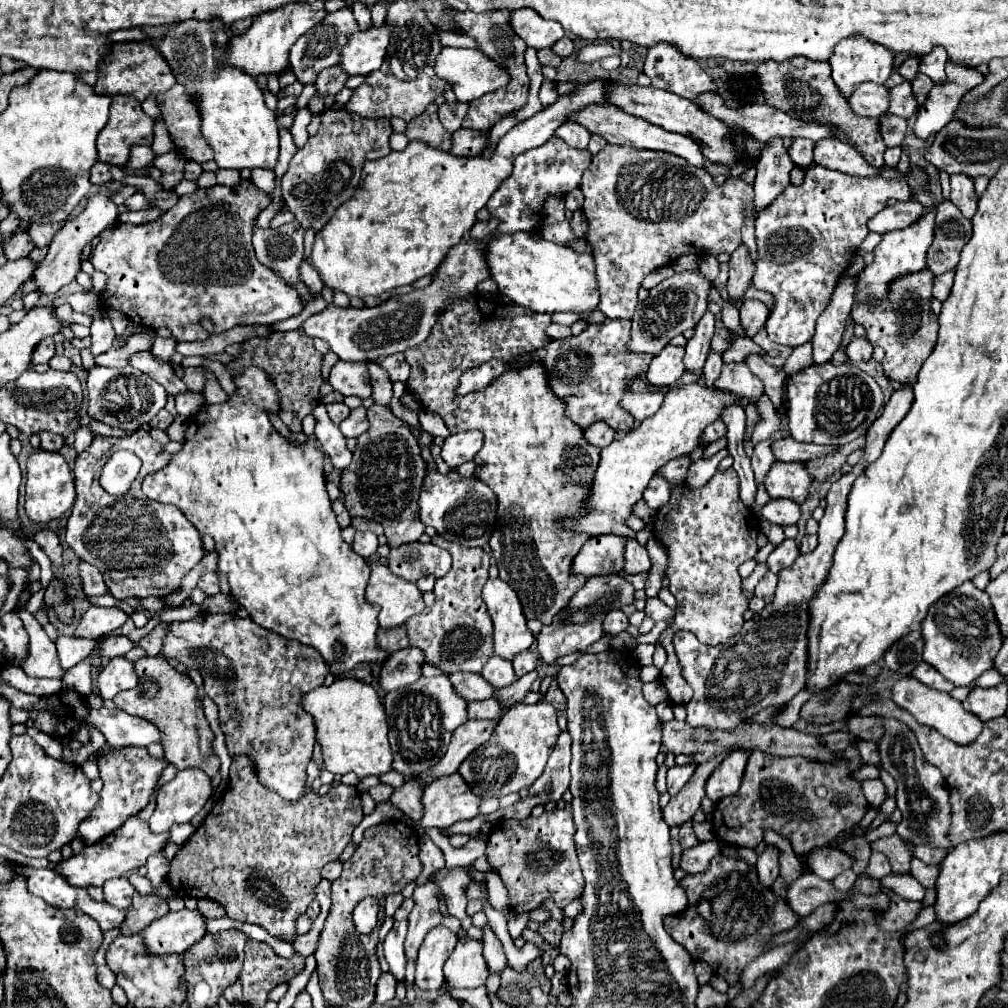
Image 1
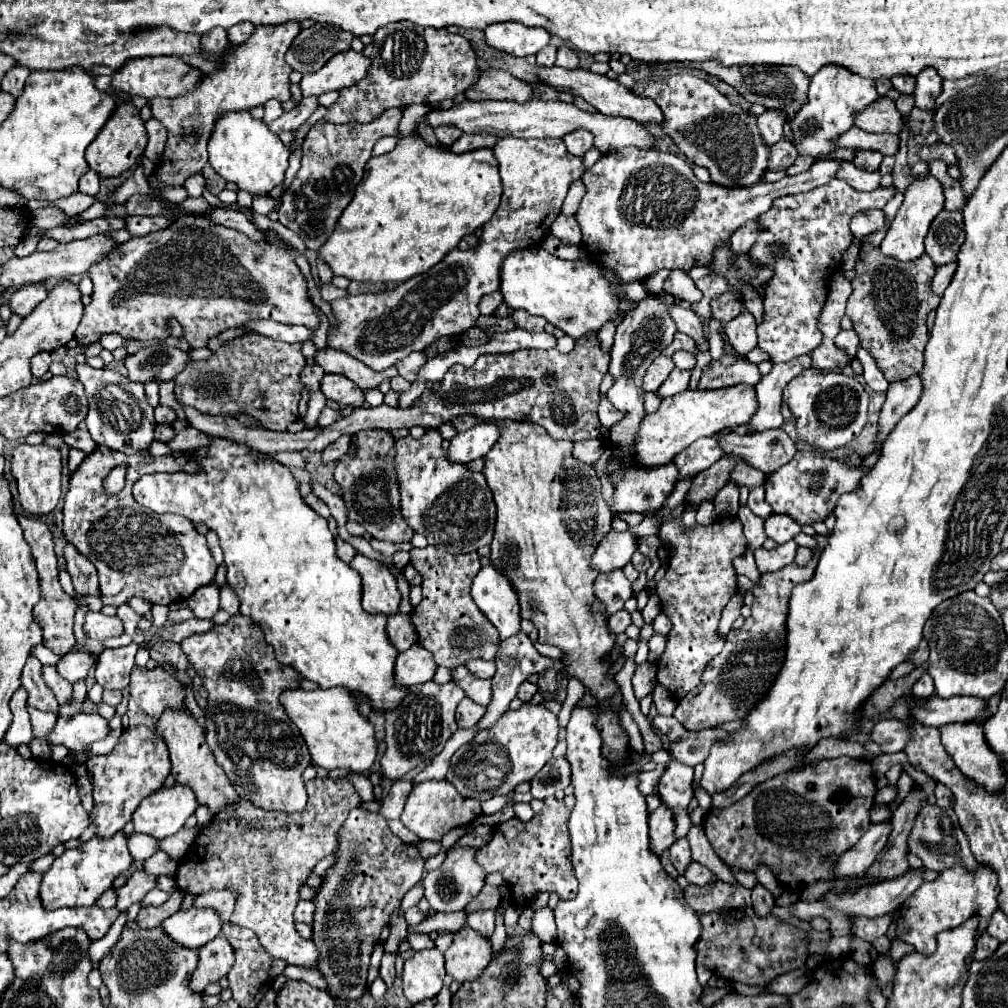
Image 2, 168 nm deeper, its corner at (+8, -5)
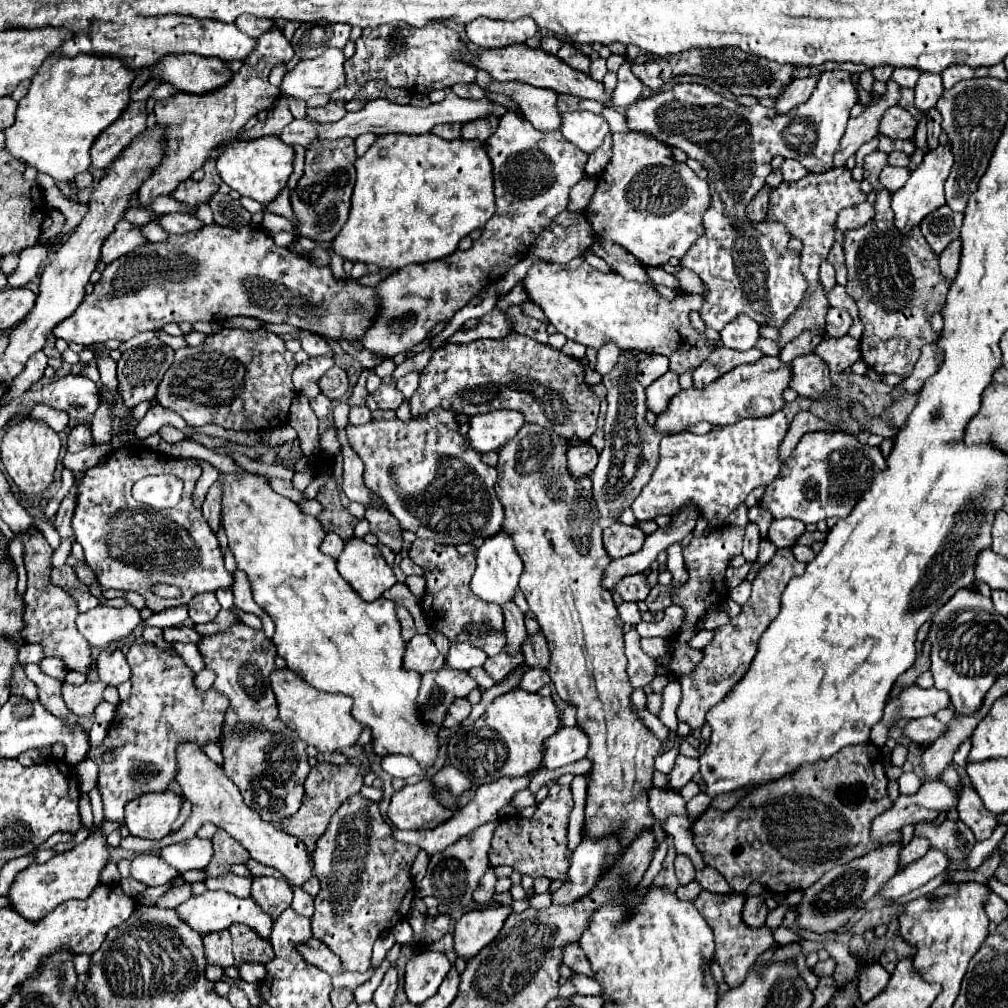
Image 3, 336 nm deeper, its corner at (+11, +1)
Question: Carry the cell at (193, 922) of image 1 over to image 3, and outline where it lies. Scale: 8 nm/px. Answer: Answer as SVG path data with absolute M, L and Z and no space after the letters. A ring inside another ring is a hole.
M204 892L200 896L192 896L190 900L186 900L184 904L180 904L176 908L176 914L182 922L186 922L192 930L196 930L202 936L224 930L224 928L232 926L234 922L244 922L244 924L252 926L264 940L268 940L270 932L272 932L272 918L268 918L268 914L264 914L252 898L234 898L228 892Z

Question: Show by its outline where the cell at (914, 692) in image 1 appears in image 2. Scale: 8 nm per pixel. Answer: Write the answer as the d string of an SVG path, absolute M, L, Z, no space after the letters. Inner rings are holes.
M967 722L967 724L949 724L949 726L941 726L941 740L943 740L943 746L947 748L949 756L953 758L955 766L967 776L971 778L973 782L979 782L987 792L995 794L995 792L1003 792L1005 784L1007 784L1007 776L1005 776L1005 770L999 762L999 758L991 752L991 748L987 746L985 742L985 736L983 736L983 728L981 724L975 724L975 722Z

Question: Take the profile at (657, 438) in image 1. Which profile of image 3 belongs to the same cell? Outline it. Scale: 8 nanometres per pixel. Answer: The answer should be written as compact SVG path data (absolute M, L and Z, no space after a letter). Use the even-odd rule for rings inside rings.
M762 356L756 364L744 364L736 366L734 370L726 372L720 380L714 380L702 390L688 388L680 390L670 402L664 412L656 416L654 430L656 432L668 432L678 434L686 432L690 426L708 420L710 424L736 424L738 418L760 418L780 410L784 406L782 390L788 386L788 374L790 366L784 366L780 358Z

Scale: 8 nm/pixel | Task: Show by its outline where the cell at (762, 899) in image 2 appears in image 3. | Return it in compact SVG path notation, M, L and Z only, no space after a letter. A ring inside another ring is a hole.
M748 896L746 898L742 918L748 926L752 926L752 928L762 926L766 922L766 914L768 914L768 908L764 902L764 896Z

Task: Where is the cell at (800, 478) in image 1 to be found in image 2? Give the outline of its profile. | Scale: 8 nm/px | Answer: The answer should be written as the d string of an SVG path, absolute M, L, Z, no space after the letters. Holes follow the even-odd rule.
M799 450L787 466L769 474L769 480L765 482L765 500L771 504L773 514L787 514L801 526L823 522L833 514L841 494L859 492L861 478L867 472L869 470L863 470L861 466L849 466L847 462L839 462L837 458L815 450Z

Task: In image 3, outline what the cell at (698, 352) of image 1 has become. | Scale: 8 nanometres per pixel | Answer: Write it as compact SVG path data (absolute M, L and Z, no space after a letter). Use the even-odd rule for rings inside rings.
M668 370L664 376L660 376L656 382L652 382L652 386L646 388L648 410L652 410L654 414L660 414L660 410L664 410L664 406L668 406L670 398L678 392L680 392L678 374Z

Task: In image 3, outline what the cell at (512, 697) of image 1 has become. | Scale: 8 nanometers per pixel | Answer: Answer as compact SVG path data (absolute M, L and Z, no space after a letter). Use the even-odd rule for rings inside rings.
M530 668L522 674L518 688L528 690L528 692L538 692L542 686L546 686L550 682L550 676L546 674L546 670L540 668Z

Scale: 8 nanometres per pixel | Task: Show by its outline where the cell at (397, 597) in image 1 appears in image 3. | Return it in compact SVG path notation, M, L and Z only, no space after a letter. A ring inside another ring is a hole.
M358 538L346 542L342 554L338 556L338 572L366 602L378 600L384 590L396 584L396 576L382 558L380 550Z

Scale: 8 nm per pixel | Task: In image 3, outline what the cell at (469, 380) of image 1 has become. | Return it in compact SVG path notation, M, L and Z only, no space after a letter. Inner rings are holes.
M508 334L506 338L496 340L474 340L470 344L442 344L434 356L430 358L426 370L420 374L420 386L416 394L410 398L410 414L424 416L434 408L444 408L454 414L484 414L492 410L516 410L526 422L540 424L550 428L562 438L578 438L588 440L596 430L596 418L600 410L600 400L592 392L592 388L584 382L584 360L566 356L562 350L554 350L548 344L540 344L524 334Z

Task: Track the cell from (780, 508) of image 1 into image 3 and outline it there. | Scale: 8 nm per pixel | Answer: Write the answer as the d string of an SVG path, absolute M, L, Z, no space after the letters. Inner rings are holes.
M780 518L772 520L768 528L768 540L776 544L776 548L790 548L802 532L804 532L804 522L792 518Z

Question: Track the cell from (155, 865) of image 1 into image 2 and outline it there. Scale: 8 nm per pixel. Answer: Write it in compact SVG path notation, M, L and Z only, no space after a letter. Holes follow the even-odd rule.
M159 850L159 852L155 852L151 858L145 860L145 872L155 874L155 876L161 876L161 874L173 876L173 874L177 872L177 868L179 868L181 862L183 862L183 858L175 860L175 858L171 858L171 856L167 856L165 852Z

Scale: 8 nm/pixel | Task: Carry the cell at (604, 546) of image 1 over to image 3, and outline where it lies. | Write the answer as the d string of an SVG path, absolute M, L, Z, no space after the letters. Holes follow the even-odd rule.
M612 524L604 530L604 550L610 558L622 558L640 550L644 538L646 534L638 526Z

